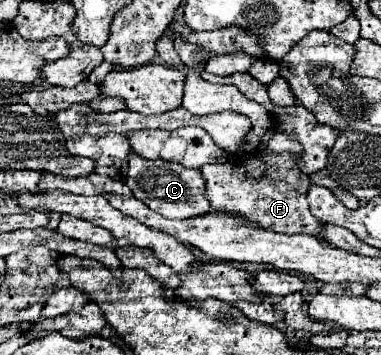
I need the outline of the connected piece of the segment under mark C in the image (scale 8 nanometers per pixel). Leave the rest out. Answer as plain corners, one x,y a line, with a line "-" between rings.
130,152
128,188
138,200
142,200
148,208
162,214
164,218
194,218
198,214
210,212
210,200
206,198
206,180
202,178
200,170
186,168
178,162
144,160

